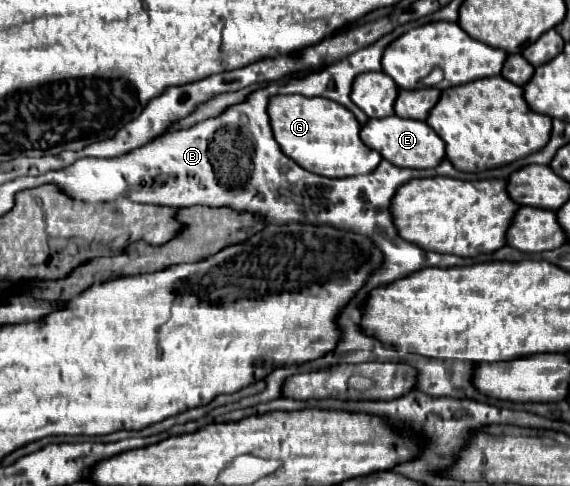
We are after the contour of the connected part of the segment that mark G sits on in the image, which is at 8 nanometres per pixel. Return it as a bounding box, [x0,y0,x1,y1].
[269,94,379,178]

